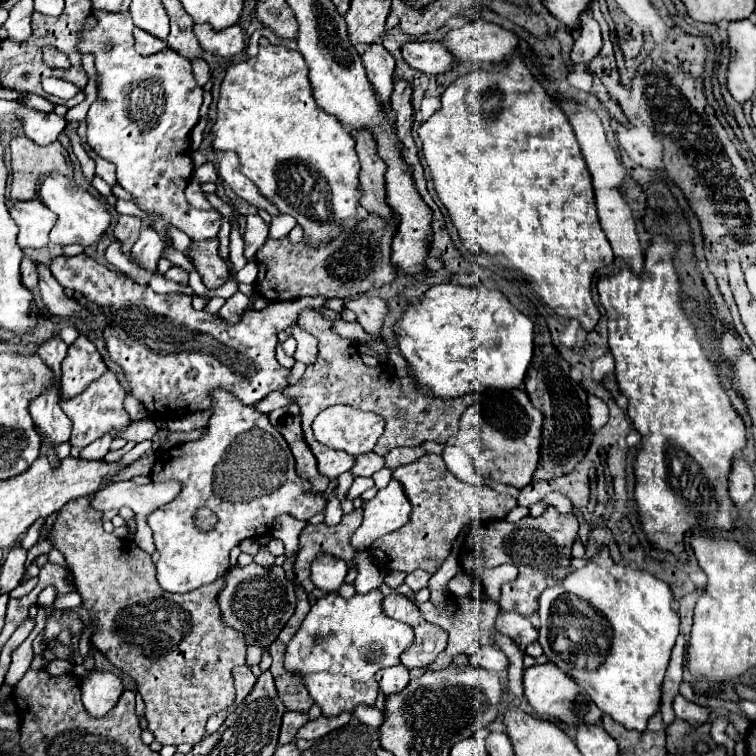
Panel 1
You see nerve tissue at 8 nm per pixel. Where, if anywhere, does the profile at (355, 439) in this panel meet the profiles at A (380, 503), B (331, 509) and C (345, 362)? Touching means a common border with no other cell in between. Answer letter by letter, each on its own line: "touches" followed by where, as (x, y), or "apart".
A: apart
B: apart
C: touches (353, 407)

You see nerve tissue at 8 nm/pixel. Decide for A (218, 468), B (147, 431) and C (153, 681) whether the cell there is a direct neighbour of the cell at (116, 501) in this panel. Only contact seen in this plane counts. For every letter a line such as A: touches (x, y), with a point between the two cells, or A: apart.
A: touches (161, 505)
B: apart
C: touches (140, 547)

